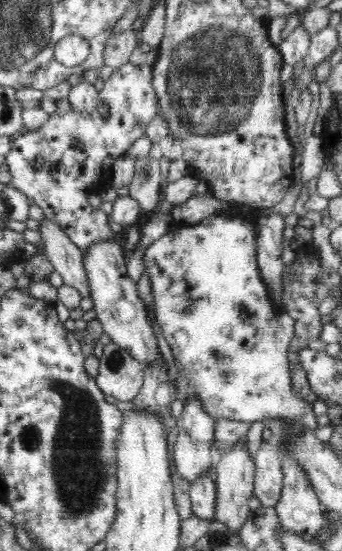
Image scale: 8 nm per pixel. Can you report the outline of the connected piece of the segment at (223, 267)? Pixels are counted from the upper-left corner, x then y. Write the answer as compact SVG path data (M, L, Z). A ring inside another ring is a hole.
M227 210L214 213L212 216L202 220L197 224L182 224L182 228L169 229L169 236L164 236L155 240L144 252L143 262L145 264L146 275L150 277L152 293L154 293L154 312L157 324L162 328L163 335L169 344L174 362L178 369L178 381L176 386L177 399L186 404L194 399L200 401L202 409L212 418L228 419L230 421L257 422L266 418L298 420L305 424L306 429L313 431L318 427L317 415L313 411L313 406L306 401L296 397L292 391L292 373L290 373L289 360L287 358L289 344L295 335L294 321L285 309L278 309L278 305L272 301L266 283L262 281L259 264L257 263L257 224L248 222L244 218L232 217Z

